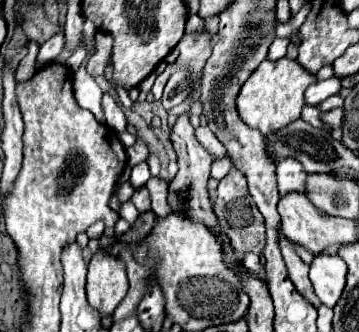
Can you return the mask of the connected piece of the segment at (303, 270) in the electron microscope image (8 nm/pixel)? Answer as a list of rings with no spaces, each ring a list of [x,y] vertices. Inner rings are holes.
[[[280,232],[280,236],[278,236],[278,244],[280,244],[280,252],[282,252],[282,258],[284,258],[284,262],[286,262],[288,276],[290,276],[290,280],[292,280],[292,284],[296,286],[296,290],[298,290],[308,302],[312,302],[312,306],[318,308],[318,306],[320,306],[320,300],[316,298],[314,288],[312,288],[312,284],[310,284],[310,280],[308,280],[308,266],[300,260],[300,256],[294,252],[290,240],[288,240],[282,232]]]

